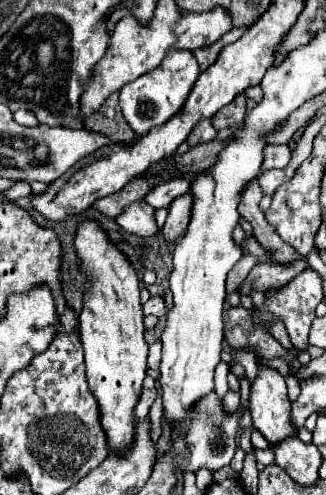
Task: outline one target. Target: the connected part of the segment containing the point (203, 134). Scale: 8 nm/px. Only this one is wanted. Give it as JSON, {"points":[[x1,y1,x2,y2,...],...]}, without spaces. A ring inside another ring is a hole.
{"points":[[201,121,197,123,197,127,191,131,191,135,187,137,187,143,189,147,195,147,199,143,207,143,207,141,213,141,217,135,217,129,211,125,211,121]]}

